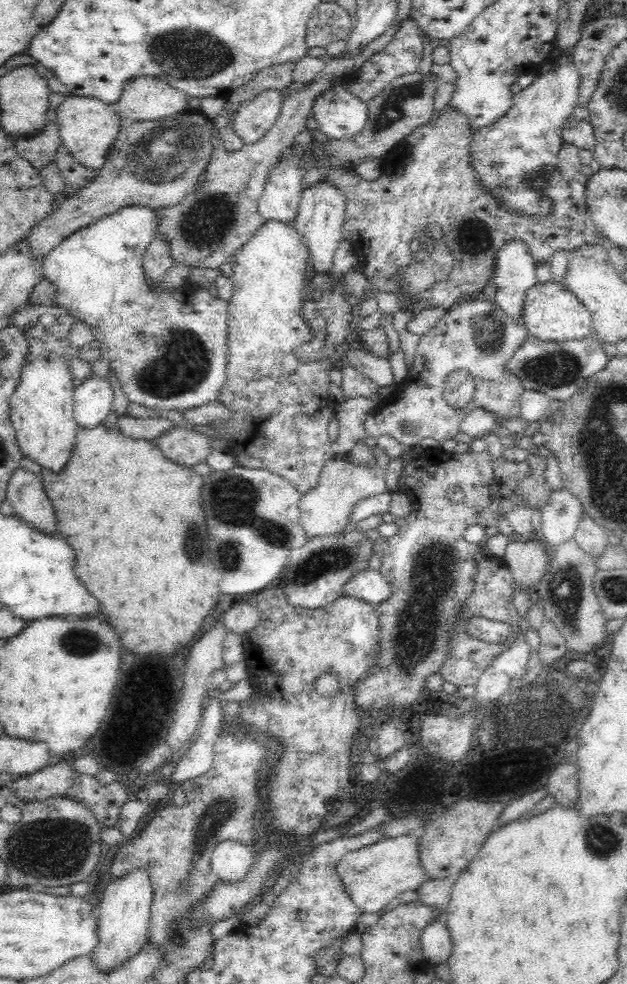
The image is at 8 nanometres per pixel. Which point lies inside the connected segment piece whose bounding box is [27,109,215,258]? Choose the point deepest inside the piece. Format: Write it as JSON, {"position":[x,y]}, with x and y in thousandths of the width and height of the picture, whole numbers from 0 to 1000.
{"position":[247,168]}

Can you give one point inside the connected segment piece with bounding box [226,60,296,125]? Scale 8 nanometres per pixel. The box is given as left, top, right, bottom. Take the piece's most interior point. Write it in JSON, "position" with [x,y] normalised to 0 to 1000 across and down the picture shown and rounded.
{"position":[447,77]}

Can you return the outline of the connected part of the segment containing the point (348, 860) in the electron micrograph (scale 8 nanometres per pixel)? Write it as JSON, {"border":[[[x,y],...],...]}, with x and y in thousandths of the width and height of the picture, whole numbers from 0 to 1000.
{"border":[[[663,847],[609,852],[592,860],[560,864],[536,878],[539,893],[552,909],[579,927],[609,928],[612,921],[651,904],[662,904],[679,895],[679,887],[667,875],[668,851]]]}

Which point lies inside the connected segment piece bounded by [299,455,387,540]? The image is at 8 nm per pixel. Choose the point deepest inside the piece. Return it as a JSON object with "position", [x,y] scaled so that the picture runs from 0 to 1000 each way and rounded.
{"position":[518,518]}

